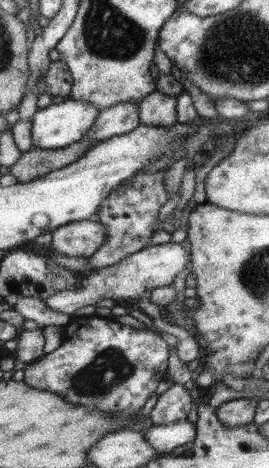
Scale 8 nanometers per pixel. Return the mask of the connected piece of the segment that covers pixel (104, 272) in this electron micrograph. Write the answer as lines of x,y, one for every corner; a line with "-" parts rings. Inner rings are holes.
170,241
165,244
147,246
131,256
127,256
121,263
98,270
89,277
80,277
77,288
55,292
45,299
47,306
55,312
65,312
72,318
79,308
91,306
104,298
139,298
145,290
153,290
165,285
172,285
174,278
185,270
191,261
189,250
185,250
181,243

